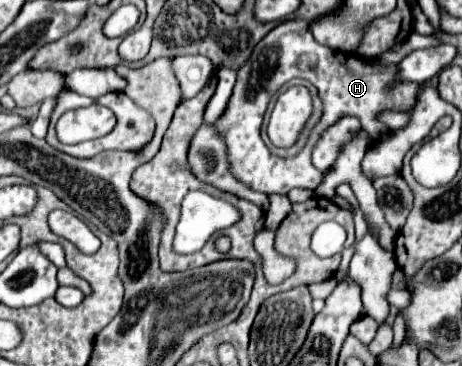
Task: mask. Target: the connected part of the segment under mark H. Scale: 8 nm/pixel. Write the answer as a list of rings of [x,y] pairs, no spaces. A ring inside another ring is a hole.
[[[294,18],[294,20],[286,20],[278,24],[256,44],[256,50],[238,72],[238,80],[236,80],[228,110],[214,124],[226,140],[232,174],[246,186],[264,194],[272,194],[272,192],[288,194],[292,188],[314,190],[316,186],[320,186],[322,172],[312,166],[312,150],[328,126],[336,124],[344,116],[356,116],[362,120],[364,126],[368,126],[370,138],[378,140],[382,134],[390,130],[386,124],[378,120],[380,112],[412,110],[422,84],[406,82],[406,80],[400,82],[396,80],[396,76],[398,76],[396,64],[384,64],[378,58],[374,60],[362,58],[356,52],[332,50],[330,46],[316,42],[312,38],[308,20],[304,18]],[[296,76],[304,76],[318,88],[320,98],[326,108],[324,108],[324,116],[320,124],[312,130],[306,148],[294,158],[278,158],[270,154],[264,140],[260,138],[260,124],[262,124],[262,116],[266,112],[266,106],[272,94],[276,94],[284,86],[284,82]]]

